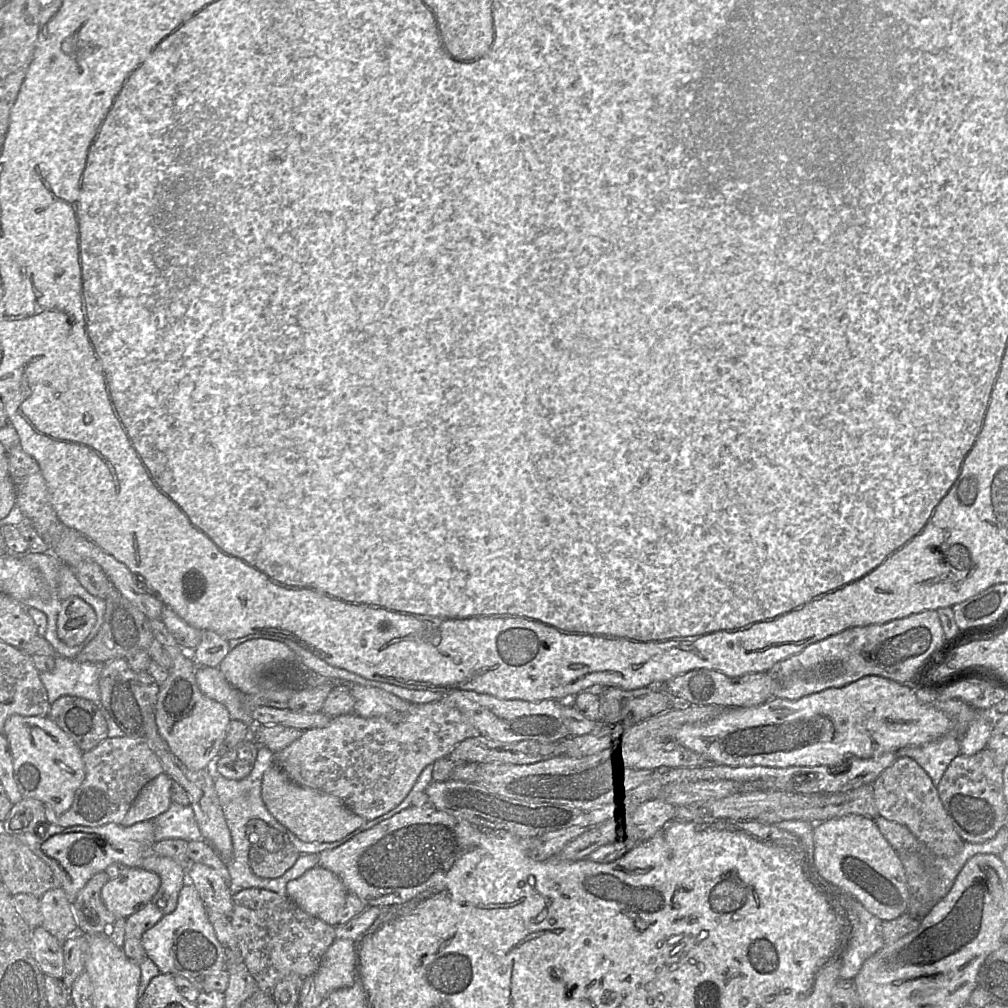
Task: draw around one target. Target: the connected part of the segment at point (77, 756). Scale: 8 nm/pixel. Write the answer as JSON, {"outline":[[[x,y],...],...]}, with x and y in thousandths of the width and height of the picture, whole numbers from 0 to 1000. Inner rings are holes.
{"outline":[[[10,710],[4,719],[13,754],[13,770],[23,792],[41,795],[56,809],[71,799],[74,786],[84,772],[82,745],[47,710]]]}

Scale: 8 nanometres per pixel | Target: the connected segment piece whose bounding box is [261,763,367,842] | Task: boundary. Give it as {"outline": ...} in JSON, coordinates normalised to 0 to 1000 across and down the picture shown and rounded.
{"outline":[[[273,757],[262,767],[259,788],[270,810],[301,835],[332,835],[364,814],[343,801],[335,791],[290,776]]]}

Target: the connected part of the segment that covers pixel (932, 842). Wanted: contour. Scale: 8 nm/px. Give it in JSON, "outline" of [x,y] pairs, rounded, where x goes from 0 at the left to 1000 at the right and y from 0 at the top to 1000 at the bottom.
{"outline":[[[893,751],[865,777],[872,810],[898,819],[928,849],[945,850],[956,837],[932,791],[931,783],[918,764],[906,753]]]}

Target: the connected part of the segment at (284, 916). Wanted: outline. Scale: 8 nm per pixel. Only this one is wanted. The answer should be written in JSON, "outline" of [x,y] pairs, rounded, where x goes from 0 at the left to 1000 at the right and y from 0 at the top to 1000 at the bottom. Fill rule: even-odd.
{"outline":[[[264,882],[232,883],[230,894],[231,903],[227,908],[227,913],[242,955],[253,970],[257,982],[270,987],[275,975],[289,966],[298,967],[300,970],[313,967],[321,946],[333,932],[332,919],[305,907],[285,888],[277,888]]]}

